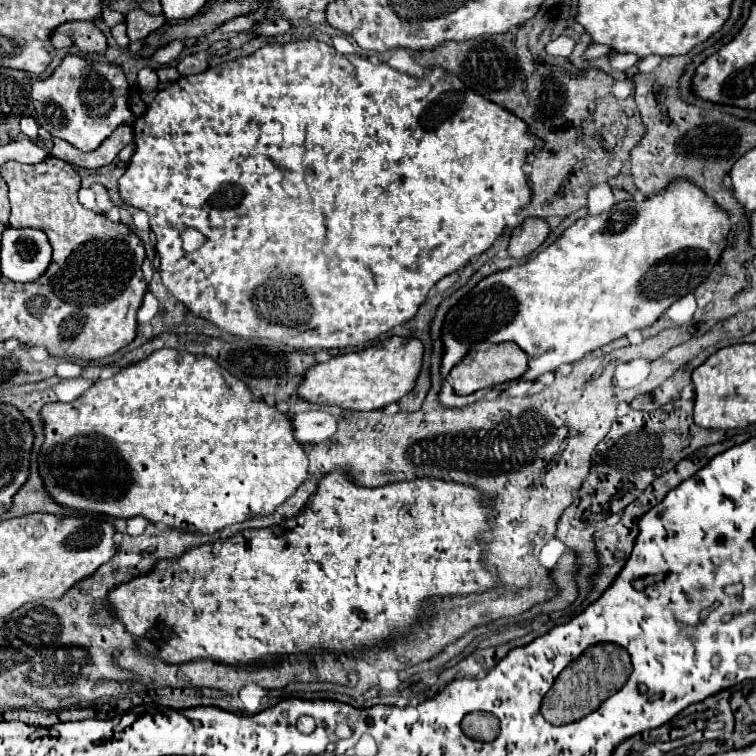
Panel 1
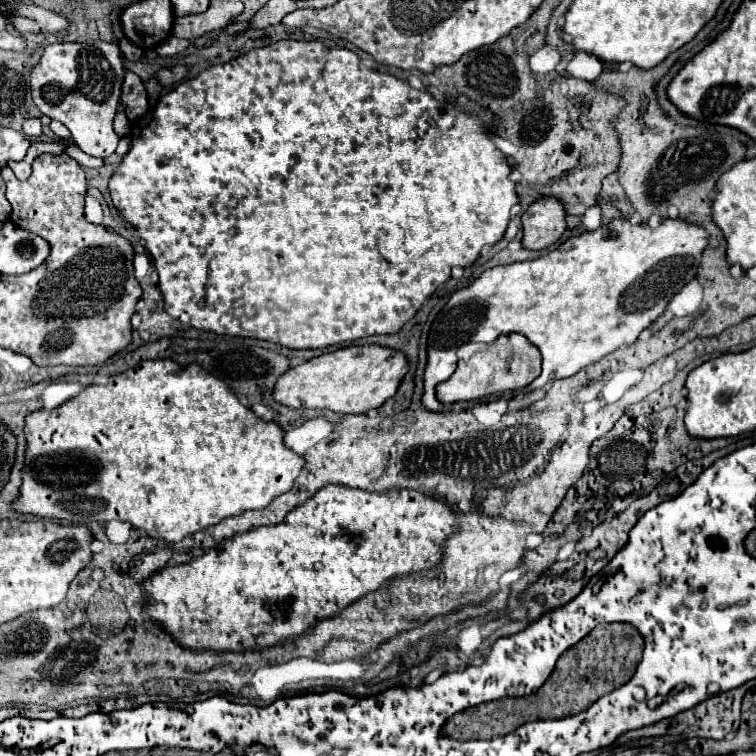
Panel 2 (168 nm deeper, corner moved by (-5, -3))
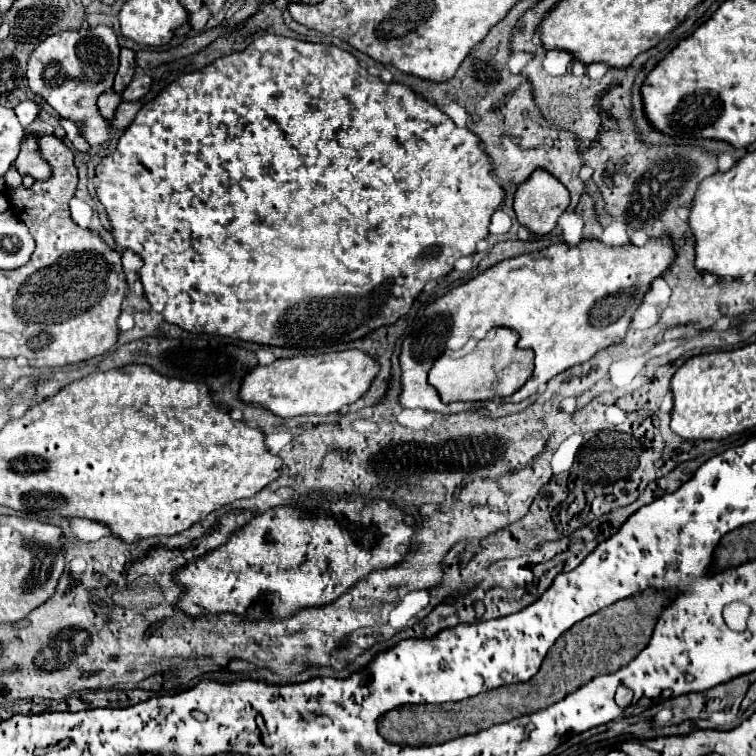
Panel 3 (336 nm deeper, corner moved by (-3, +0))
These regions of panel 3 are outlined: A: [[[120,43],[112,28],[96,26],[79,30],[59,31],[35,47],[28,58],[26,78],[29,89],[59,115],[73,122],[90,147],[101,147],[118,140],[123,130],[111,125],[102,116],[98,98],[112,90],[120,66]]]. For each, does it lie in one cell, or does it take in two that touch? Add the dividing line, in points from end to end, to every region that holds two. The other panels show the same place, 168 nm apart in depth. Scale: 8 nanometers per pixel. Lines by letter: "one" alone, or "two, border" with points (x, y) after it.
A: one

